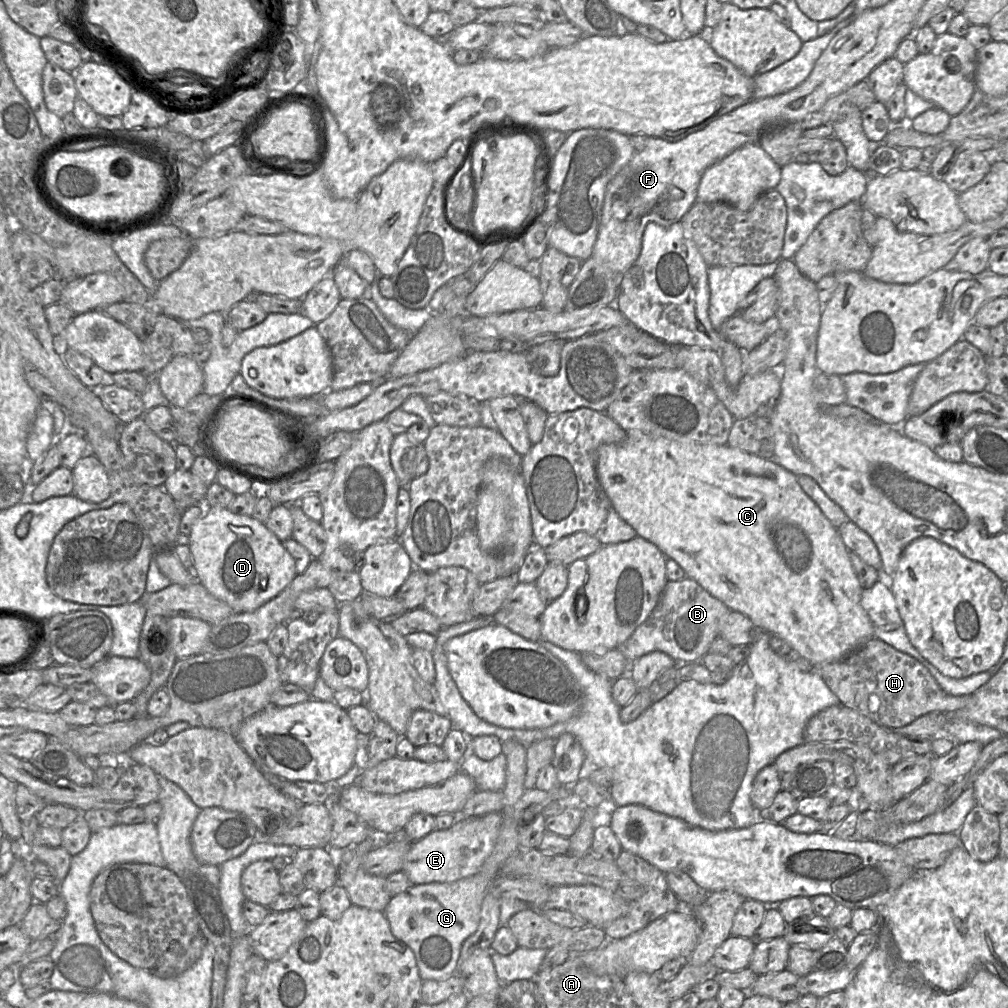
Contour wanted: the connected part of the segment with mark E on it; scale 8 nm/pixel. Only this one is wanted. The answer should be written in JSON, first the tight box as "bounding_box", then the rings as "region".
{"bounding_box":[402,812,502,885],"region":[[[501,812],[478,817],[458,817],[446,830],[436,828],[426,837],[412,842],[405,857],[402,872],[413,885],[451,883],[476,874],[493,850],[502,825]]]}

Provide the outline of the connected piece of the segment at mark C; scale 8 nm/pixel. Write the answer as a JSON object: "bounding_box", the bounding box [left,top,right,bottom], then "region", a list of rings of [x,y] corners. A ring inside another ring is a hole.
{"bounding_box":[595,431,873,666],"region":[[[630,431],[622,442],[599,447],[595,454],[595,463],[601,487],[616,512],[634,528],[637,536],[655,544],[667,558],[679,564],[688,578],[697,582],[730,610],[744,614],[762,631],[783,639],[796,654],[811,664],[821,666],[841,660],[868,639],[873,638],[872,624],[860,602],[863,589],[855,575],[849,551],[841,539],[839,530],[802,490],[798,483],[798,476],[779,465],[774,459],[764,459],[728,445],[698,444]]]}

